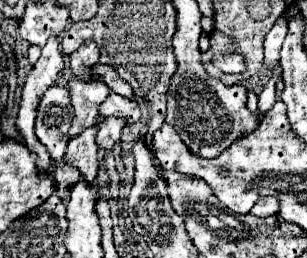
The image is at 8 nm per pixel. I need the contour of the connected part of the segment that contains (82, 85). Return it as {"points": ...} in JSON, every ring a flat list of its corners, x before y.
{"points":[[93,72,89,74,89,78,83,76,71,76,67,82,69,88,69,98,73,104,73,122,69,128,69,136,77,136,81,134,85,128,93,126,99,114,99,106,101,102,109,96,111,88,107,88,103,84,101,78,97,78]]}

